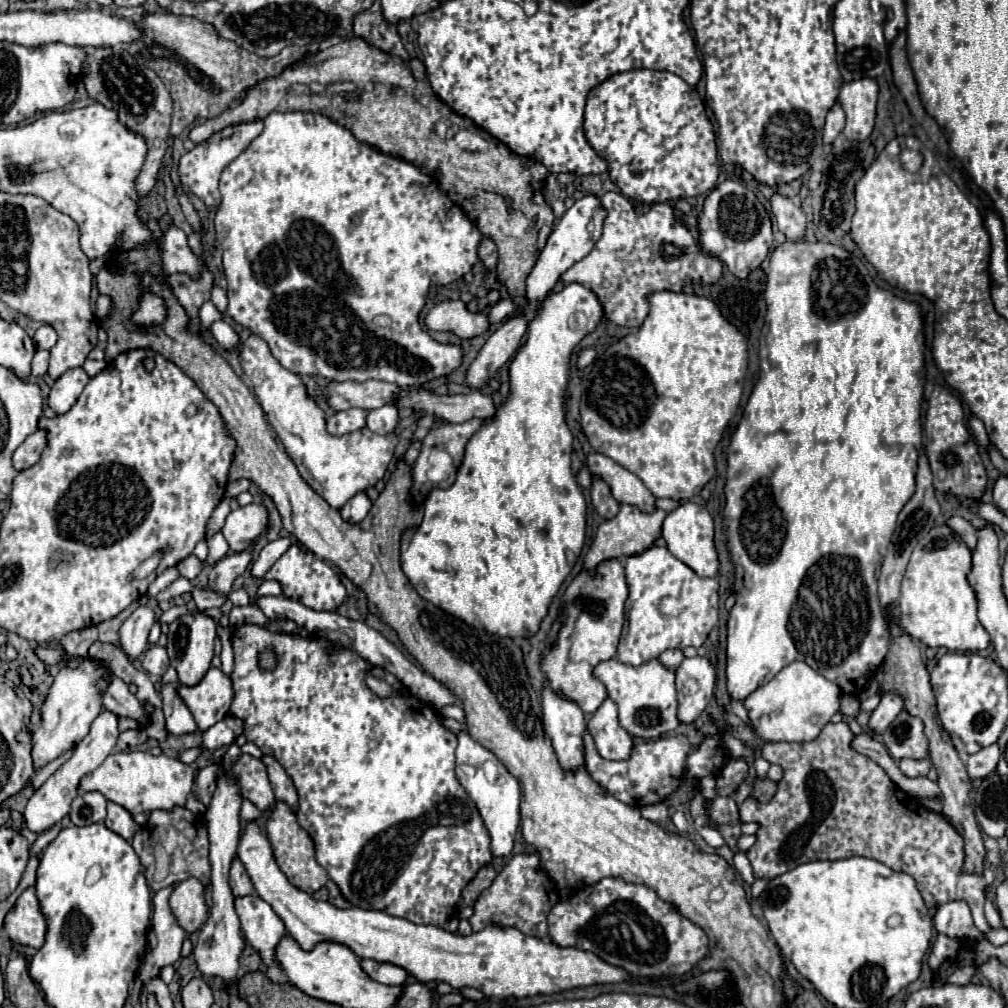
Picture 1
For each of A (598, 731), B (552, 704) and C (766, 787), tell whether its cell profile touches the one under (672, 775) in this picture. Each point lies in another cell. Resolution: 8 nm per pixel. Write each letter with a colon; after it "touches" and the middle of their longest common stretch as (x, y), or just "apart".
A: touches (601, 755)
B: touches (582, 746)
C: apart

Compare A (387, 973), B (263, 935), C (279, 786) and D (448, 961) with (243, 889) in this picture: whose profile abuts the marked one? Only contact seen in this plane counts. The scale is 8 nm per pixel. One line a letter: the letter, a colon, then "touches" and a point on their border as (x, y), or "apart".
A: apart
B: touches (244, 896)
C: apart
D: touches (246, 873)

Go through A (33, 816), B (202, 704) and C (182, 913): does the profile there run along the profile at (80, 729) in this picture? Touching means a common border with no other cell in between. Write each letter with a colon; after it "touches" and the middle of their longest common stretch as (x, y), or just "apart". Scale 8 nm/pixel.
A: touches (88, 730)
B: apart
C: apart

